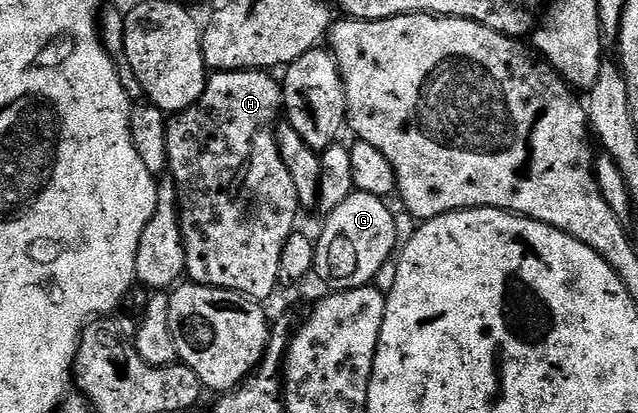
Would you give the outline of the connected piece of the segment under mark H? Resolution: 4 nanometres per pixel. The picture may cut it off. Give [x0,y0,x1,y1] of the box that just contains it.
[167,70,298,302]

